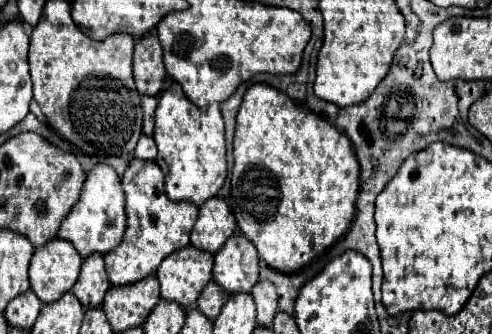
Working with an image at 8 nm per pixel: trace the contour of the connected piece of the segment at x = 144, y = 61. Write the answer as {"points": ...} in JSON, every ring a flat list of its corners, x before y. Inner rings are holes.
{"points":[[149,33,135,43,133,71,135,71,135,87,139,95,157,97,163,87,165,67,163,67,161,43,155,35]]}

